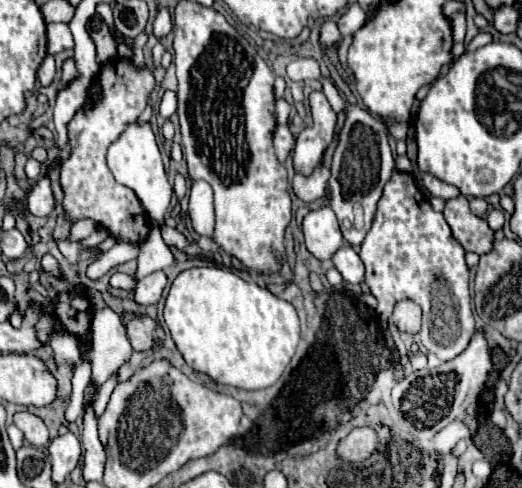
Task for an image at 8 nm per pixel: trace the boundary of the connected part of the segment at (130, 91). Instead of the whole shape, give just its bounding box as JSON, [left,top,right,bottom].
[61,58,155,244]

